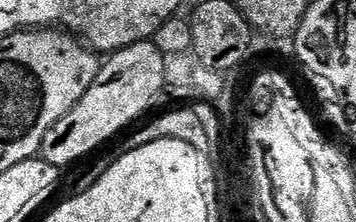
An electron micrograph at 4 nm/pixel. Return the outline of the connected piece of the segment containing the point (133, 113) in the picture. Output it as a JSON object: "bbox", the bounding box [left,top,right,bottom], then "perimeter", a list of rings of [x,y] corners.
{"bbox":[40,42,166,169],"perimeter":[[[153,42],[132,44],[112,53],[106,59],[109,61],[100,65],[87,94],[83,94],[71,111],[45,135],[40,159],[51,162],[56,168],[68,169],[97,148],[108,145],[109,139],[112,141],[118,134],[124,133],[134,122],[140,121],[144,117],[141,115],[156,102],[161,87],[166,87],[166,59]]]}

